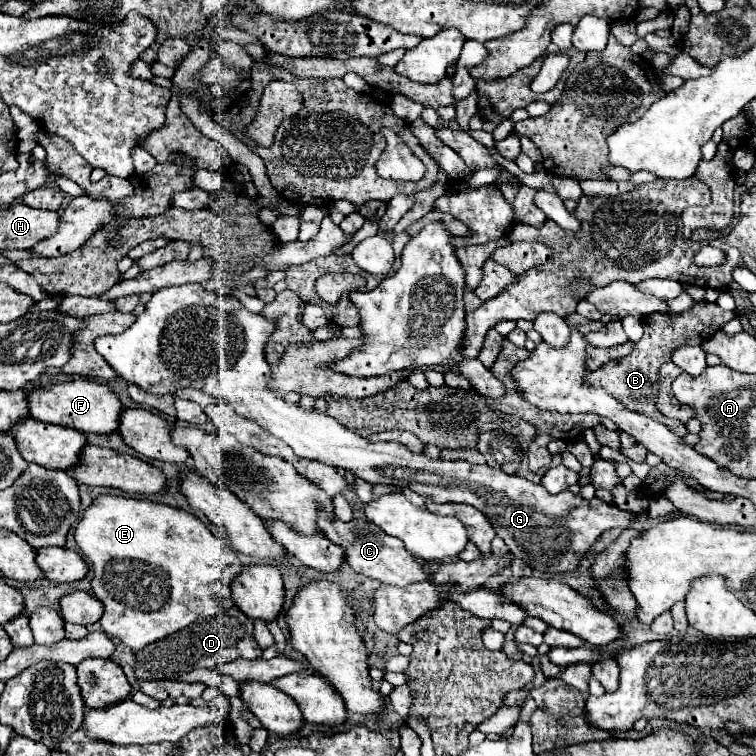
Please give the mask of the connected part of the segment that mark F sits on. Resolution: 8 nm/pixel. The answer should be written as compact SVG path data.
M76 378L68 382L54 382L40 388L32 388L28 392L28 414L34 420L46 424L68 426L80 432L96 432L96 434L110 434L118 428L122 404L114 392L110 392L104 384Z

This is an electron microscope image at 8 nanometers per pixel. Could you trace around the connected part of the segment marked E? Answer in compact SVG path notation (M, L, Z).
M104 494L86 508L74 530L74 538L94 572L90 582L92 594L104 604L104 614L100 618L102 630L130 646L136 654L150 642L162 640L200 618L214 616L220 606L234 606L230 584L236 574L242 572L242 562L236 552L216 538L198 516L182 508L144 498Z

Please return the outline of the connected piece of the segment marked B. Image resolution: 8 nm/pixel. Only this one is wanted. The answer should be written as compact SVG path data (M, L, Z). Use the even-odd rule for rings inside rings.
M698 302L692 308L680 312L680 314L650 314L642 320L644 326L644 336L634 342L634 350L620 358L620 360L610 360L604 366L600 366L598 370L588 374L588 382L592 386L602 386L606 388L614 398L618 398L622 404L626 404L630 410L642 412L646 416L652 416L658 422L664 422L666 426L670 426L678 436L686 436L688 428L680 420L672 420L660 414L660 410L654 406L654 398L656 398L656 378L658 378L658 370L664 362L670 360L670 352L682 344L702 344L712 332L720 330L726 322L730 322L732 318L736 318L736 312L724 312L718 304L710 304L710 302Z

